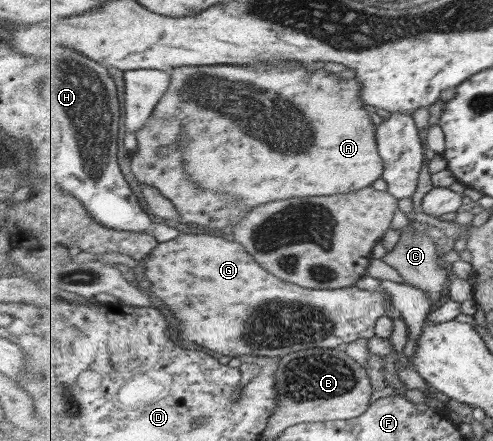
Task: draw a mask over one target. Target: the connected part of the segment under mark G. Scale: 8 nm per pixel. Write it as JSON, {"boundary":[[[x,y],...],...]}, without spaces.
{"boundary":[[[179,234],[176,238],[159,243],[159,245],[150,252],[150,256],[144,260],[143,275],[152,286],[149,290],[162,301],[164,307],[169,309],[178,321],[178,335],[180,339],[194,342],[194,346],[204,347],[211,351],[216,351],[220,355],[234,358],[240,355],[260,356],[260,357],[284,357],[293,352],[304,351],[309,349],[337,349],[348,346],[350,342],[362,340],[362,338],[372,338],[374,336],[374,328],[376,322],[380,320],[380,316],[387,316],[388,306],[392,304],[390,298],[392,296],[386,291],[368,291],[360,289],[356,285],[343,289],[311,289],[297,285],[296,283],[285,281],[278,278],[272,271],[266,270],[256,259],[246,250],[243,244],[238,241],[226,240],[220,236],[199,235],[199,234]]]}

